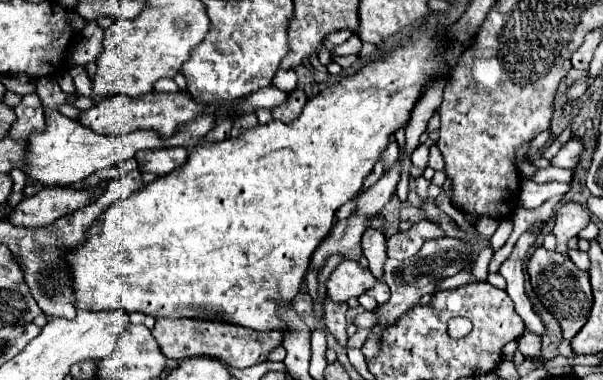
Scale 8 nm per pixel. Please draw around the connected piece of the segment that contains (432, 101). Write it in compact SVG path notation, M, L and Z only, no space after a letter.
M446 78L434 80L432 84L428 84L428 88L422 94L422 98L416 102L416 106L412 110L412 118L406 124L406 146L404 146L404 152L406 154L412 154L418 148L420 134L426 132L428 120L432 118L432 114L436 112L438 104L442 102L444 84L446 84Z

